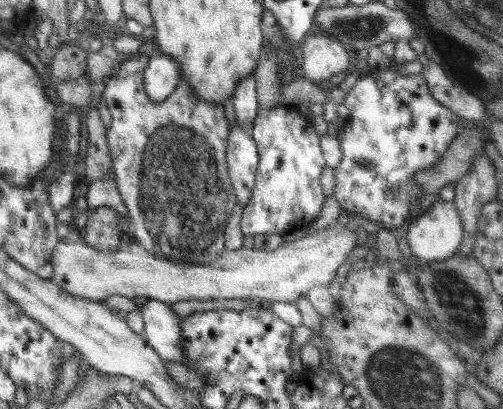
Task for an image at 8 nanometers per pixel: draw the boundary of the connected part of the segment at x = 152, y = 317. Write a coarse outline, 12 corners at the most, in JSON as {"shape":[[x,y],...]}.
{"shape":[[169,304],[141,306],[143,337],[165,362],[187,366],[181,319]]}

